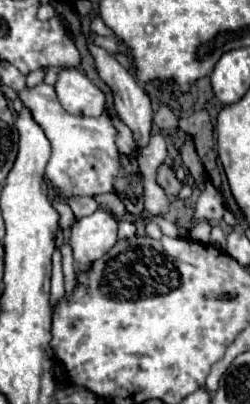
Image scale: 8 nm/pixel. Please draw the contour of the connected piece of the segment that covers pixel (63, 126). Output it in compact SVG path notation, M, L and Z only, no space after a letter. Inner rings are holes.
M39 84L35 88L25 88L19 98L31 110L35 122L43 128L45 136L51 142L53 154L49 158L45 176L53 188L61 192L61 196L97 196L115 192L115 180L127 178L135 182L137 176L129 174L121 164L121 152L117 148L117 130L109 116L101 114L99 118L87 118L81 114L67 114L63 106L59 106L57 94L53 86Z

